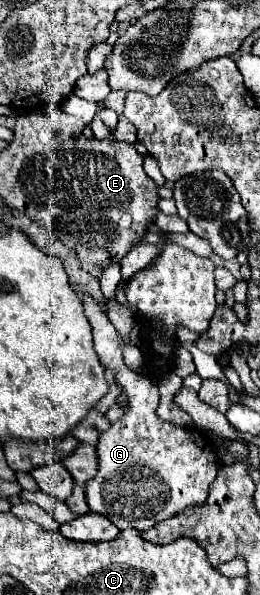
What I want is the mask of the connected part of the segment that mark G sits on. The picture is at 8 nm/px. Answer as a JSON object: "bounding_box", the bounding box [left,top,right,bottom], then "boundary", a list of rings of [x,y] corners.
{"bounding_box":[81,295,219,531],"boundary":[[[89,295],[81,299],[85,315],[93,327],[95,351],[101,363],[115,373],[115,379],[129,397],[129,413],[111,423],[111,427],[99,435],[99,471],[91,481],[87,481],[87,503],[93,513],[105,515],[121,531],[127,527],[145,531],[159,521],[175,517],[191,505],[201,505],[207,499],[207,489],[219,469],[217,447],[199,429],[161,421],[155,413],[159,405],[157,385],[123,363],[123,347],[139,345],[143,339],[143,327],[137,323],[129,335],[121,337],[103,309],[99,309]]]}

